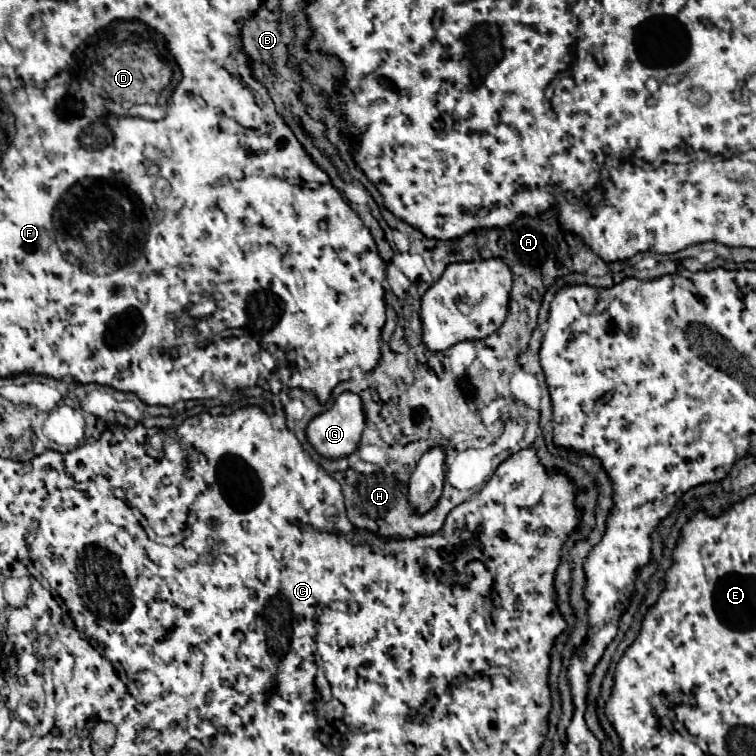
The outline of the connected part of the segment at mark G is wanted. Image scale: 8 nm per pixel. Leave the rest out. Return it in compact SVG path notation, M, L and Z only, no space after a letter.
M342 392L334 406L326 412L322 412L320 416L316 416L308 428L306 428L306 436L310 446L324 458L330 460L338 460L338 458L346 458L348 454L352 454L358 448L360 436L364 430L364 412L362 412L362 400L352 394L352 392Z

